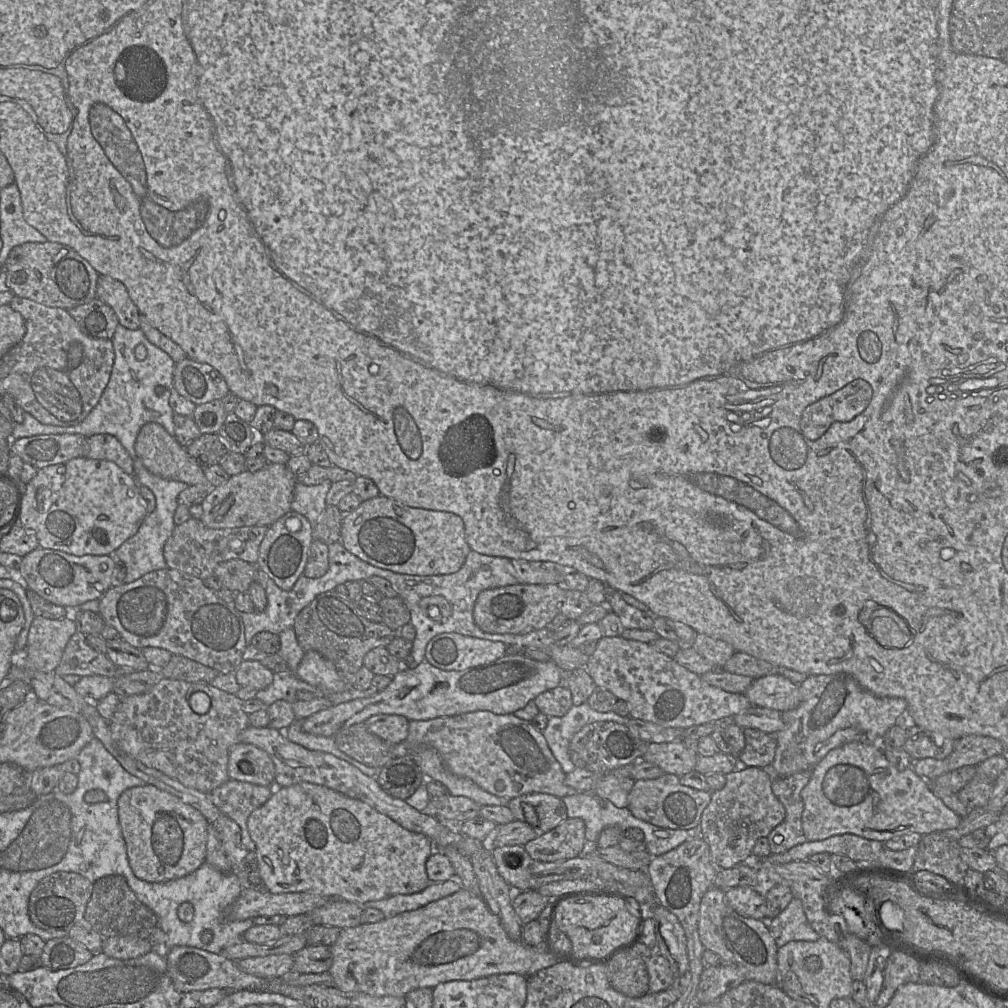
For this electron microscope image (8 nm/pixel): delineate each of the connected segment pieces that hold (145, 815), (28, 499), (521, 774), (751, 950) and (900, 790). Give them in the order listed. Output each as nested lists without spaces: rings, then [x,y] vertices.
[[[150,784],[136,786],[121,793],[117,809],[127,859],[138,879],[150,883],[175,880],[205,862],[208,823],[198,810],[176,796]]]
[[[77,457],[38,470],[37,475],[25,485],[20,522],[36,535],[41,548],[75,556],[114,555],[116,549],[137,533],[147,514],[140,485],[134,475],[127,474],[109,460]]]
[[[482,710],[430,720],[409,721],[408,735],[397,746],[399,746],[398,757],[411,755],[411,751],[417,747],[434,749],[448,771],[470,779],[481,789],[498,797],[512,799],[523,794],[546,793],[563,798],[578,793],[565,784],[566,773],[550,750],[542,732],[529,721],[520,719],[513,713],[499,715]]]
[[[712,886],[703,895],[699,912],[699,935],[706,950],[717,954],[722,964],[736,965],[744,969],[747,981],[756,981],[766,985],[777,984],[778,946],[771,935],[768,921],[741,916],[732,909],[725,891]]]
[[[859,741],[849,742],[830,750],[813,767],[811,778],[801,791],[801,798],[804,804],[802,829],[808,841],[821,841],[836,835],[854,834],[884,843],[905,834],[926,835],[956,828],[962,819],[933,793],[930,783],[918,776],[912,766],[898,770],[888,761],[879,744]]]

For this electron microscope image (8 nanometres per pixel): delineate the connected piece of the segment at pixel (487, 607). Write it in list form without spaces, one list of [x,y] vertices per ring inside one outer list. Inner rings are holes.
[[[514,584],[482,591],[474,606],[474,621],[487,633],[524,634],[544,628],[560,612],[566,591],[556,584]]]

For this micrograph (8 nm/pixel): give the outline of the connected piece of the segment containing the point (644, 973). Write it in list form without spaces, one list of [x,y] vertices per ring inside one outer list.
[[[634,950],[617,954],[607,965],[607,976],[612,987],[631,998],[649,993],[649,974],[646,961]]]

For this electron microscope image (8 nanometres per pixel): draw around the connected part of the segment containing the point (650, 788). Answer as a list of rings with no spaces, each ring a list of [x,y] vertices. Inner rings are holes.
[[[665,773],[656,779],[636,780],[628,795],[628,809],[638,819],[661,828],[688,830],[700,824],[701,816],[710,804],[712,791],[697,790],[683,785],[680,778],[674,774]]]

